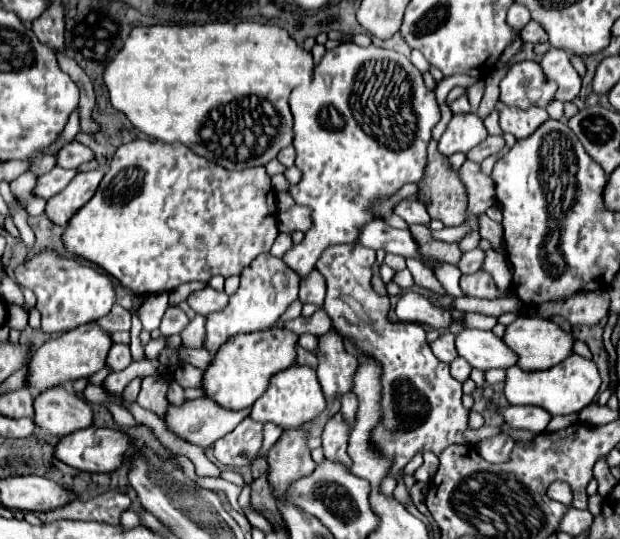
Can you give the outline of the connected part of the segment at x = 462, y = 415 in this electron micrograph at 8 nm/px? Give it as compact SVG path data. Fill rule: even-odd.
M361 244L327 246L319 256L315 270L319 270L327 282L323 308L333 320L333 326L351 336L359 350L373 356L383 366L383 420L373 430L373 442L393 460L391 476L397 478L403 466L417 452L441 454L452 444L477 446L479 442L499 434L501 428L469 428L469 410L461 404L461 384L449 374L449 364L439 362L431 352L423 326L415 322L389 320L389 296L379 296L371 286L373 262L375 250Z

